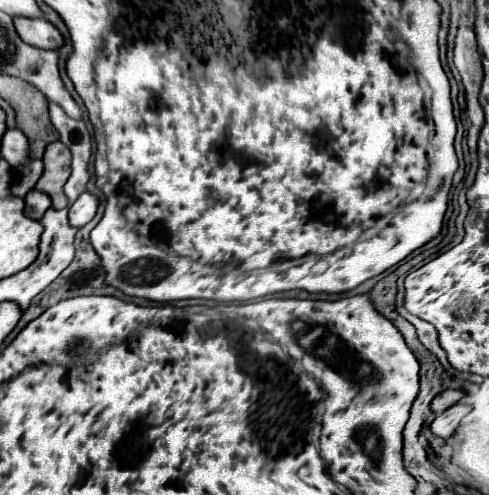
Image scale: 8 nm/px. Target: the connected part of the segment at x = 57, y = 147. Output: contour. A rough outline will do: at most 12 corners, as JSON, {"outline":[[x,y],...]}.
{"outline":[[63,142],[47,146],[35,188],[67,208],[63,186],[71,176],[71,152]]}

